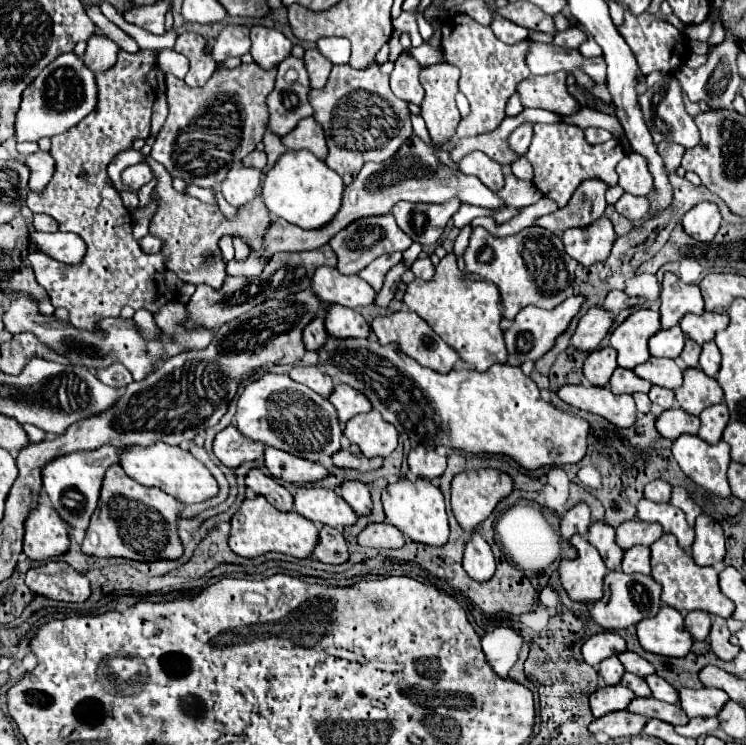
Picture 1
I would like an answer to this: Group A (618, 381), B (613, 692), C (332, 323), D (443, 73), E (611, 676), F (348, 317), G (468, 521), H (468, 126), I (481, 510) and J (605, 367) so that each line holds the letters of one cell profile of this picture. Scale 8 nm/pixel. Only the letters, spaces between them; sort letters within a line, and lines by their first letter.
A
B
C F
D
E
G I
H
J

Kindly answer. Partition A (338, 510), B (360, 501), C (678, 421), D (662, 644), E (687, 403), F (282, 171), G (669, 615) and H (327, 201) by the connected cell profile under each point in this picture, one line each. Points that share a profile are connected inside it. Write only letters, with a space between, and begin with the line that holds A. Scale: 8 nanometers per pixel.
A
B
C
D G
E
F H

